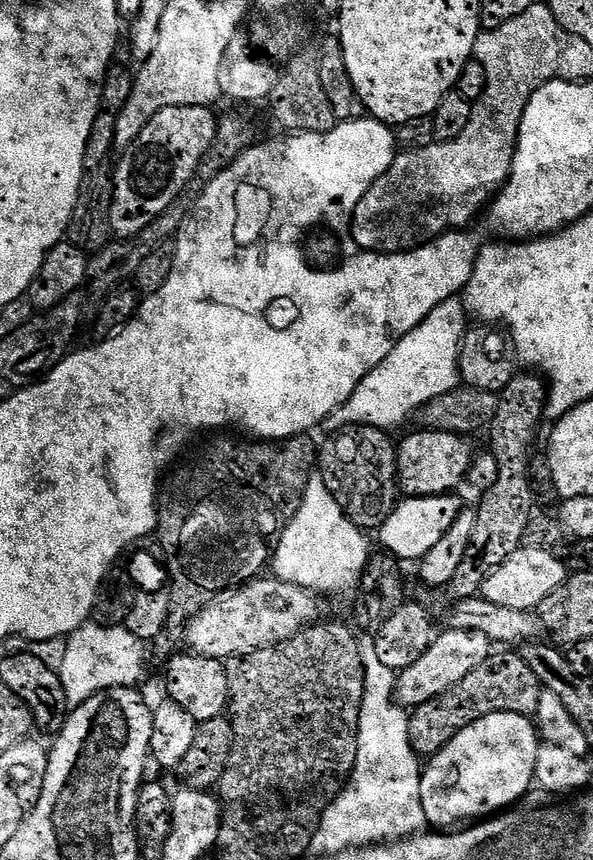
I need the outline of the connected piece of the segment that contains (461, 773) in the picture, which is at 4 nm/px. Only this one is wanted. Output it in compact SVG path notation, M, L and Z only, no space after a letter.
M516 710L495 712L463 728L441 752L427 761L423 769L422 774L428 780L423 776L421 778L421 800L422 806L428 804L425 812L429 825L440 820L440 830L448 830L448 820L456 822L456 816L464 816L468 822L476 822L515 805L519 801L516 799L534 784L532 751L536 748L536 736L538 732L533 721L528 721L524 714Z

